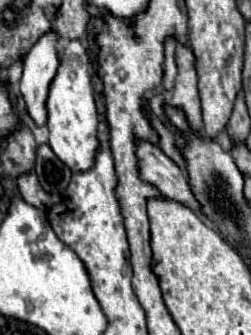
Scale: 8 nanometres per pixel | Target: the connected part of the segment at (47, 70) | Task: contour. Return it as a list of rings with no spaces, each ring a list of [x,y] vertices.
[[[56,30],[46,32],[28,52],[24,60],[24,74],[20,80],[20,92],[26,102],[26,110],[30,118],[40,126],[46,122],[46,100],[50,84],[56,76],[60,58],[58,58],[58,44],[60,36]]]

